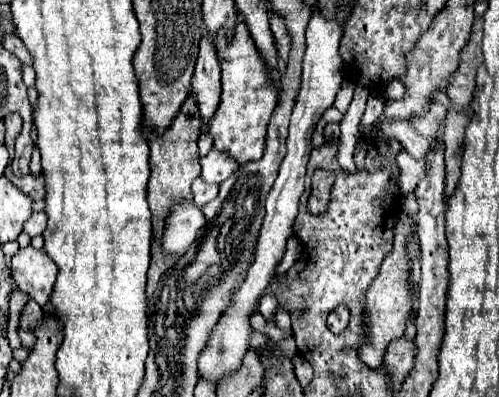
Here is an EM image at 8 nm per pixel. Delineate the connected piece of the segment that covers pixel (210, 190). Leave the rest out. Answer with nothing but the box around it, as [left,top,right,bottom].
[192,178,218,206]

